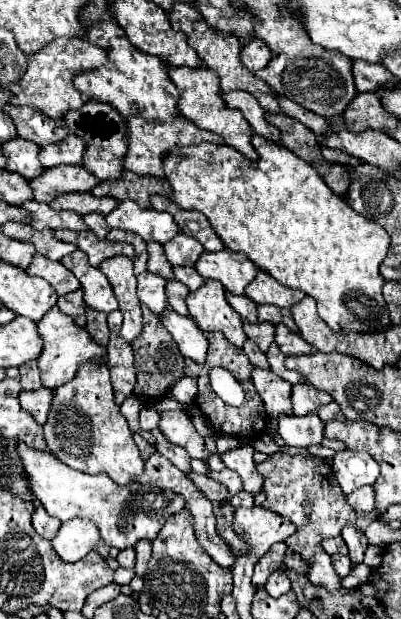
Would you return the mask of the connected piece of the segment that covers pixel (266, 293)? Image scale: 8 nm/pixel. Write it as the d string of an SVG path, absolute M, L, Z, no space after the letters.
M258 270L256 278L246 286L244 294L256 304L274 304L278 308L290 308L306 296L302 290L294 290L280 284L264 270Z

